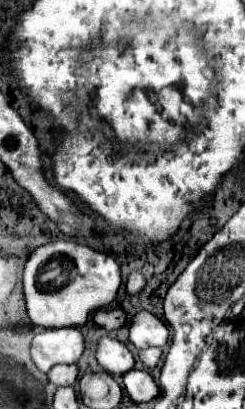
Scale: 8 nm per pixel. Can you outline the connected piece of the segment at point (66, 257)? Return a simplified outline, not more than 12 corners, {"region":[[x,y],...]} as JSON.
{"region":[[75,240],[35,248],[35,326],[85,326],[121,286],[113,256]]}

